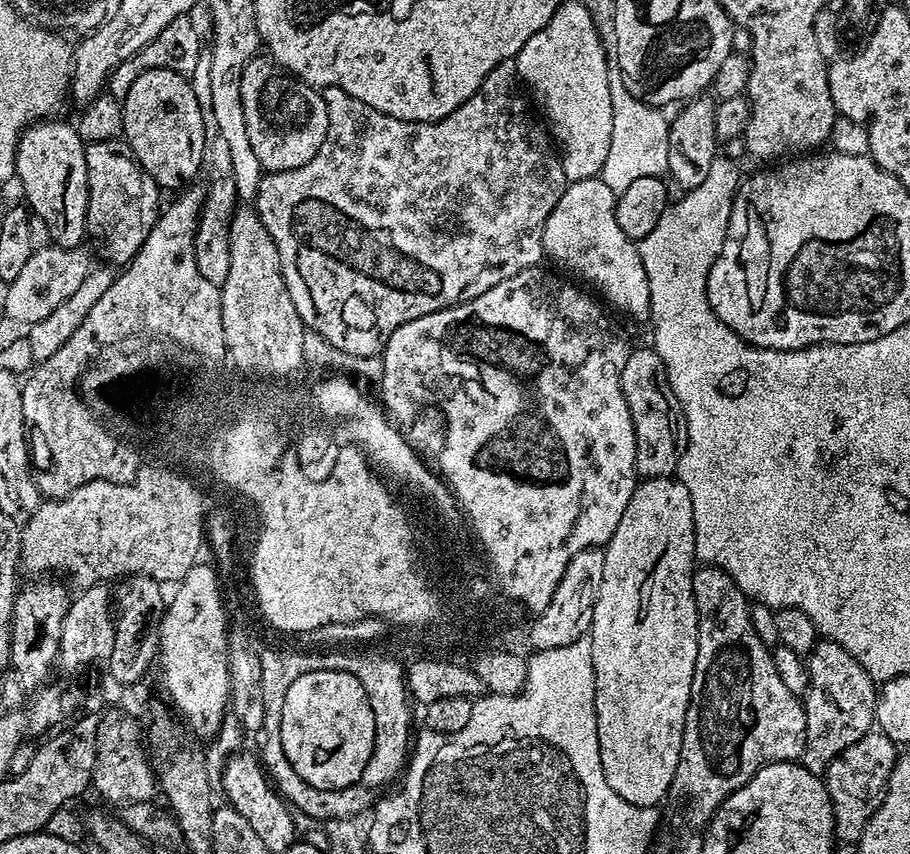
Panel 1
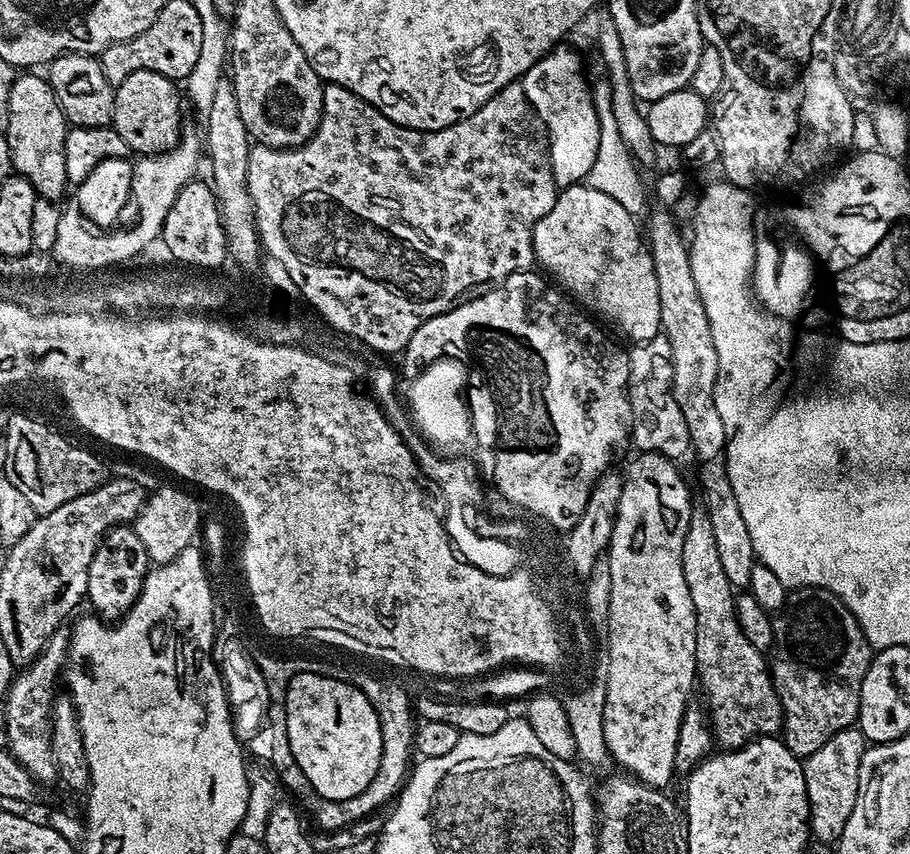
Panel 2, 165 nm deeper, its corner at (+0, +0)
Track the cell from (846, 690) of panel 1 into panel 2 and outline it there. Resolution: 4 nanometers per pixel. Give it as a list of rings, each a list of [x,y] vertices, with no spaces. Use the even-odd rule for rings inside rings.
[[[797,588],[789,591],[788,601],[784,603],[782,614],[777,615],[773,619],[772,625],[774,626],[774,642],[772,643],[774,651],[770,656],[770,671],[772,674],[772,685],[776,687],[776,693],[784,711],[782,739],[786,747],[795,756],[807,758],[810,754],[814,754],[814,750],[818,750],[818,746],[826,746],[826,742],[830,742],[830,738],[834,738],[834,734],[838,734],[838,730],[846,730],[857,723],[860,714],[860,687],[862,686],[862,678],[870,666],[874,649],[868,643],[866,637],[864,637],[864,631],[860,629],[860,623],[857,622],[854,613],[833,592],[827,592],[821,588]]]

